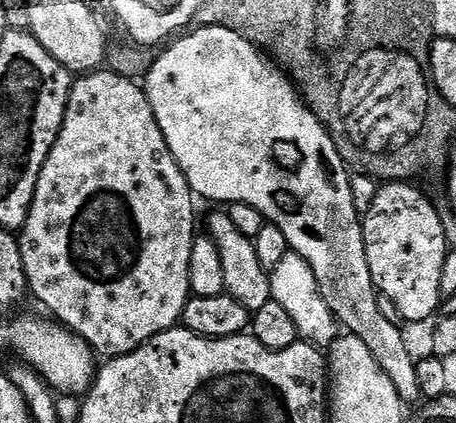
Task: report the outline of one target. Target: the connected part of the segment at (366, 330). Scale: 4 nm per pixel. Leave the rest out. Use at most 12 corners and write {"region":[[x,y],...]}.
{"region":[[222,26],[143,89],[198,199],[251,204],[395,392],[351,170],[292,81]]}

